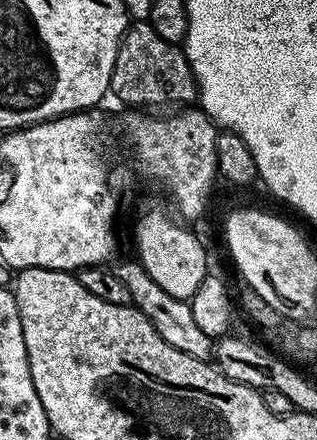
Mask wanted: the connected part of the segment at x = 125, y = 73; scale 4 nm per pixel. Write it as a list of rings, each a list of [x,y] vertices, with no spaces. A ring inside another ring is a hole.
[[[135,21],[128,26],[123,38],[119,40],[111,74],[110,94],[116,95],[121,102],[128,103],[131,109],[155,109],[151,107],[158,103],[194,104],[197,88],[184,48],[165,41],[165,37],[157,37],[150,23]]]

